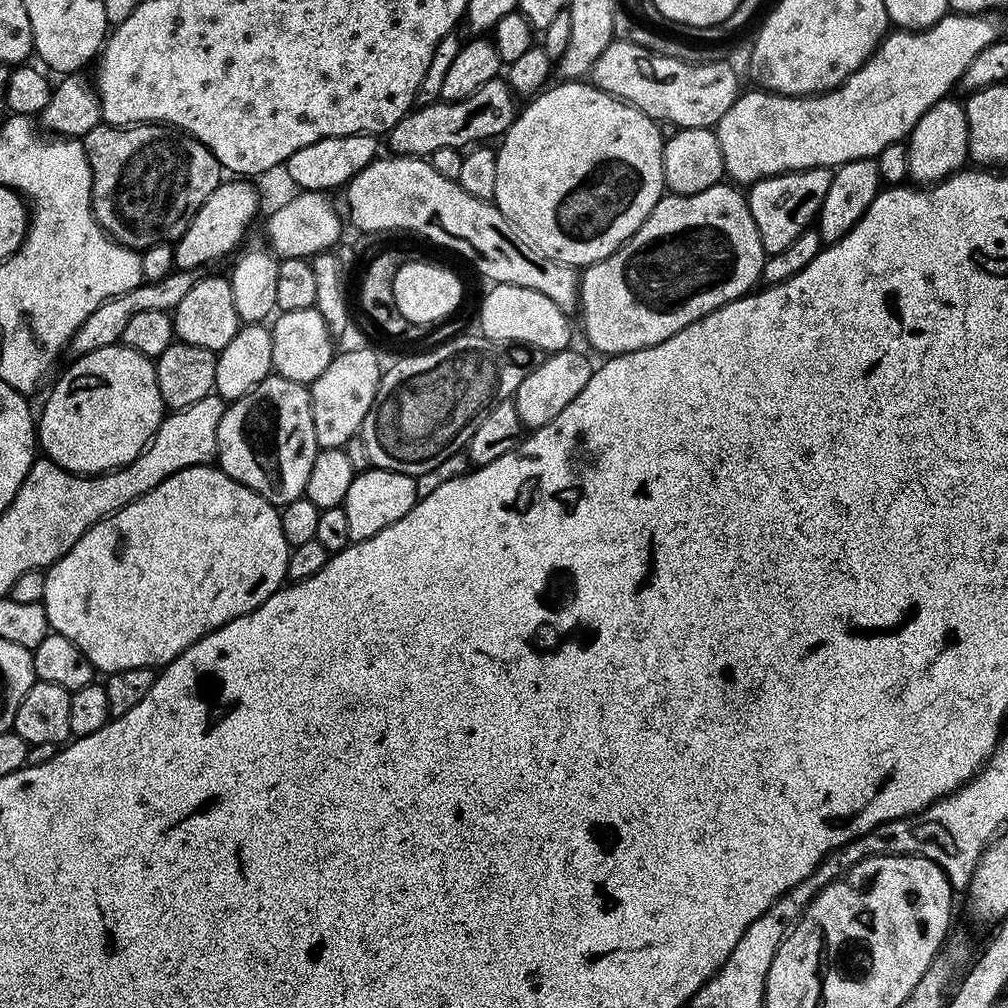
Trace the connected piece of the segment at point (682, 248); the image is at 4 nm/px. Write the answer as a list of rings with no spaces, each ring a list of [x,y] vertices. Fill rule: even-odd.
[[[726,183],[710,185],[692,195],[661,196],[648,216],[646,227],[638,229],[614,254],[583,269],[578,312],[584,315],[584,336],[590,347],[605,352],[603,355],[608,358],[620,356],[623,352],[653,348],[666,342],[666,338],[674,338],[674,334],[723,304],[747,296],[761,283],[766,253],[758,226],[754,226],[745,193]],[[620,291],[640,295],[641,304],[636,312],[616,312],[616,292]]]

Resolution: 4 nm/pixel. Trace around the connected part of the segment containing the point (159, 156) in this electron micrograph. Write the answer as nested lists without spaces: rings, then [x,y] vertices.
[[[155,123],[132,126],[127,132],[132,141],[125,148],[91,145],[88,161],[92,167],[92,212],[116,243],[133,250],[145,250],[154,247],[159,240],[175,241],[188,229],[198,211],[196,203],[209,187],[208,172],[200,160],[182,165],[181,176],[176,180],[176,196],[184,204],[172,204],[172,188],[164,181],[164,175],[175,166],[180,156],[175,142],[164,133],[167,131],[163,127]]]

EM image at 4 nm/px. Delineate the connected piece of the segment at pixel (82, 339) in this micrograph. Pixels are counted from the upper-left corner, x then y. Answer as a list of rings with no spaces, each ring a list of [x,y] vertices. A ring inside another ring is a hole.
[[[172,270],[169,276],[164,276],[161,280],[149,279],[126,294],[118,294],[102,302],[102,306],[98,306],[98,310],[94,310],[94,314],[90,314],[90,318],[86,318],[86,322],[82,322],[82,326],[74,334],[70,345],[71,355],[73,357],[84,356],[87,352],[102,350],[106,346],[117,343],[122,330],[126,330],[126,325],[130,323],[130,318],[134,318],[134,314],[142,310],[162,310],[169,314],[175,313],[178,302],[186,298],[188,291],[198,283],[200,278],[201,273],[196,270]]]

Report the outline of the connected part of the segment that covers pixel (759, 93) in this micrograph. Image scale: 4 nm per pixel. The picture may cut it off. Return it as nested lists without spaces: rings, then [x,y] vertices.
[[[949,14],[929,28],[889,31],[864,65],[830,92],[814,96],[777,96],[763,90],[745,91],[714,125],[727,175],[732,175],[731,179],[737,185],[751,186],[763,176],[777,176],[780,172],[835,169],[851,160],[870,160],[879,156],[886,146],[901,143],[918,118],[922,118],[930,106],[945,99],[952,87],[959,85],[978,54],[998,40],[1000,28],[992,19],[988,14]]]

